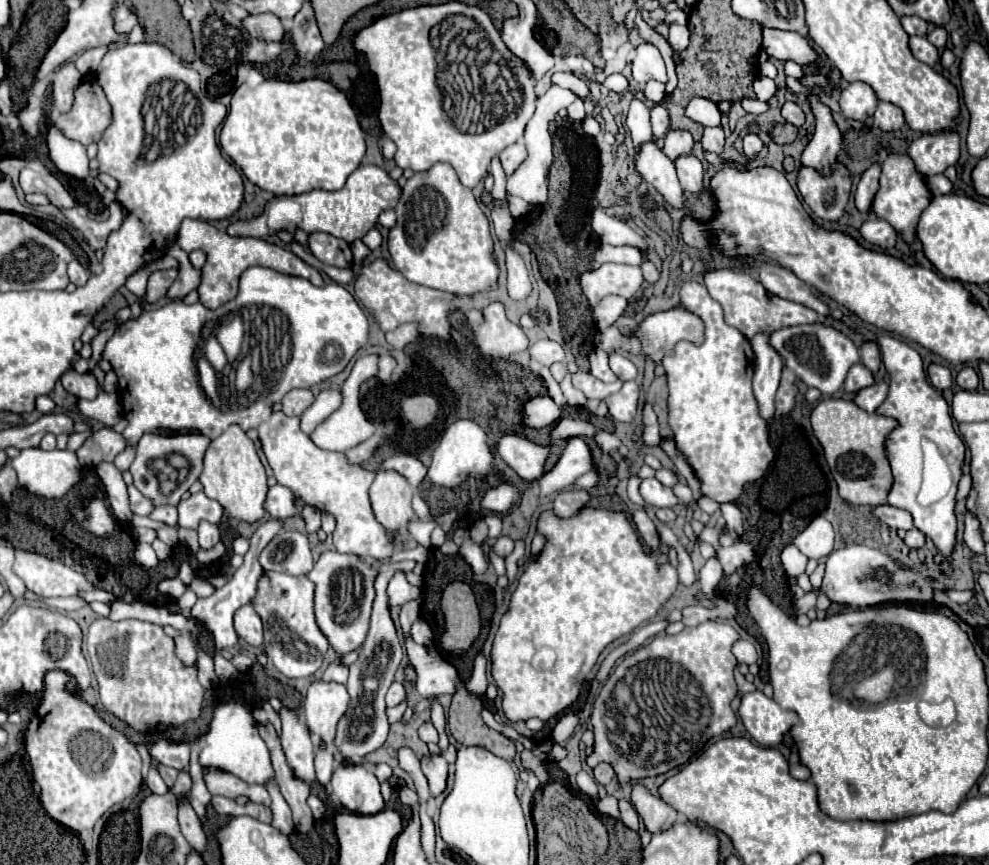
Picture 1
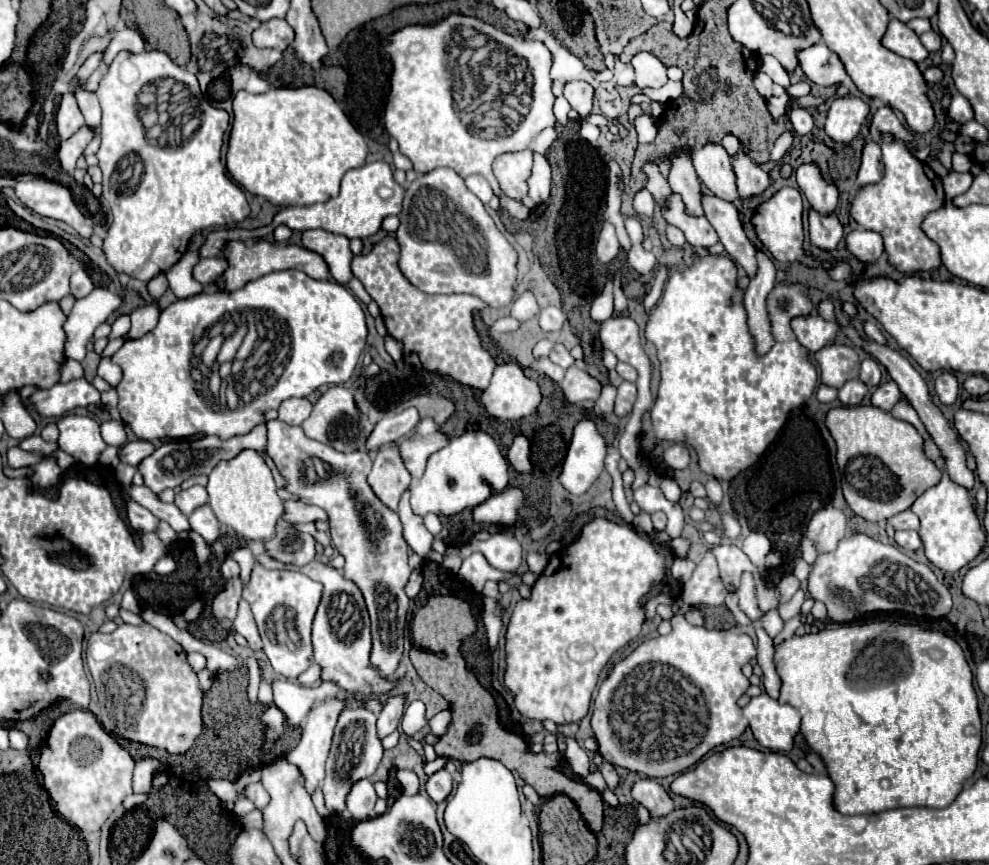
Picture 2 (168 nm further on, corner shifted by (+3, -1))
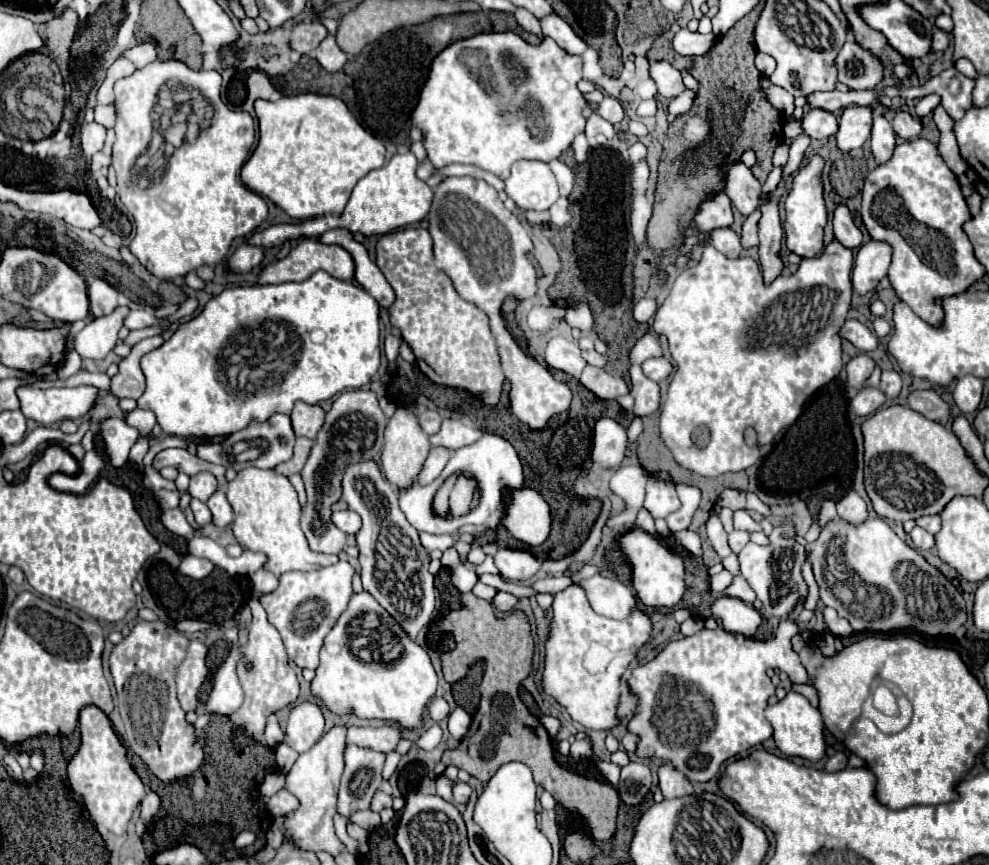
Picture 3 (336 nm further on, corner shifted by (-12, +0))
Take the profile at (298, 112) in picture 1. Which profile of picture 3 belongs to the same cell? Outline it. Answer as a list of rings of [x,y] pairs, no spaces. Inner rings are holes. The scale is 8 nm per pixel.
[[[303,93],[295,97],[281,97],[279,101],[255,103],[255,113],[259,119],[259,145],[241,169],[243,183],[259,193],[261,197],[271,199],[293,219],[313,219],[319,215],[339,217],[345,209],[345,203],[351,197],[355,183],[365,177],[369,171],[383,167],[385,163],[385,145],[371,133],[367,133],[357,119],[349,113],[347,105],[337,97]]]

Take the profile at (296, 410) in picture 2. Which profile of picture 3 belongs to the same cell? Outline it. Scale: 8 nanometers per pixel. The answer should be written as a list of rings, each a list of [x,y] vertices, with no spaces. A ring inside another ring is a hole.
[[[299,401],[299,403],[295,403],[295,407],[291,411],[291,425],[293,425],[295,435],[315,439],[323,421],[325,421],[325,411],[319,405],[307,405],[307,403]]]

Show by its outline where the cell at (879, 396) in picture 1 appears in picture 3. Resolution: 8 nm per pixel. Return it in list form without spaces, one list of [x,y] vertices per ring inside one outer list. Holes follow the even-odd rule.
[[[913,391],[909,395],[909,407],[923,413],[927,419],[937,421],[937,423],[951,423],[953,413],[951,405],[945,403],[935,391]]]

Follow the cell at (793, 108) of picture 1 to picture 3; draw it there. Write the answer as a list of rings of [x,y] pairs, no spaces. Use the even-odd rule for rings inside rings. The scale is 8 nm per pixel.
[[[811,109],[807,115],[803,115],[801,127],[811,139],[829,139],[839,129],[835,115],[825,109]]]

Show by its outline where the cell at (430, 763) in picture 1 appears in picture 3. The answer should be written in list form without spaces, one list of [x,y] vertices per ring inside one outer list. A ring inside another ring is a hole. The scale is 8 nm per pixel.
[[[457,781],[457,783],[453,785],[453,799],[455,799],[455,803],[459,803],[459,805],[467,805],[469,797],[471,797],[471,787],[469,787],[467,783]]]

